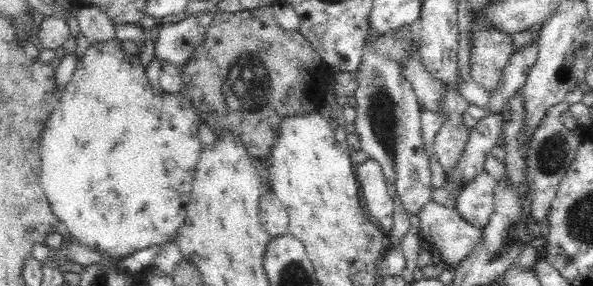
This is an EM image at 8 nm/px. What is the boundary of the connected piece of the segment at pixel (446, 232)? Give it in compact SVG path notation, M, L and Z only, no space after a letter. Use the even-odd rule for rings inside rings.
M428 200L418 212L419 234L433 245L438 253L438 258L446 268L455 269L456 266L475 248L479 242L482 230L469 224L451 205L442 205Z

